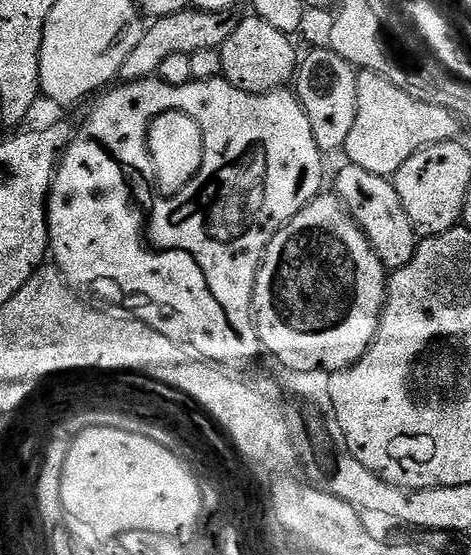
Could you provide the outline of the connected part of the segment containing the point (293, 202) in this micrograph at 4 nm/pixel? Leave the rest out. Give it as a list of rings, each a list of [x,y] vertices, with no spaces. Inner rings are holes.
[[[157,78],[131,80],[119,85],[119,88],[111,87],[103,91],[93,101],[95,104],[91,106],[86,121],[82,125],[80,123],[77,125],[74,136],[59,159],[58,170],[54,173],[54,183],[50,186],[50,199],[46,201],[47,230],[50,235],[49,255],[52,257],[53,267],[62,272],[66,283],[77,291],[79,297],[89,298],[91,301],[99,300],[94,302],[109,306],[111,309],[123,308],[126,311],[123,313],[164,334],[164,338],[181,344],[195,357],[215,366],[242,370],[238,368],[252,363],[257,358],[258,352],[260,353],[258,326],[254,323],[254,278],[256,270],[262,264],[264,246],[270,244],[274,235],[292,218],[296,218],[296,214],[300,214],[300,210],[304,210],[304,206],[308,206],[308,202],[312,202],[314,197],[323,191],[324,154],[316,146],[316,138],[312,138],[312,122],[308,122],[308,114],[304,114],[304,106],[297,95],[286,88],[278,88],[274,92],[264,94],[252,94],[232,86],[225,78],[191,80],[184,86],[172,86]],[[166,111],[183,112],[195,120],[197,126],[200,126],[200,133],[203,134],[203,160],[199,172],[179,193],[169,198],[163,196],[155,187],[151,171],[153,162],[149,154],[150,123]]]

